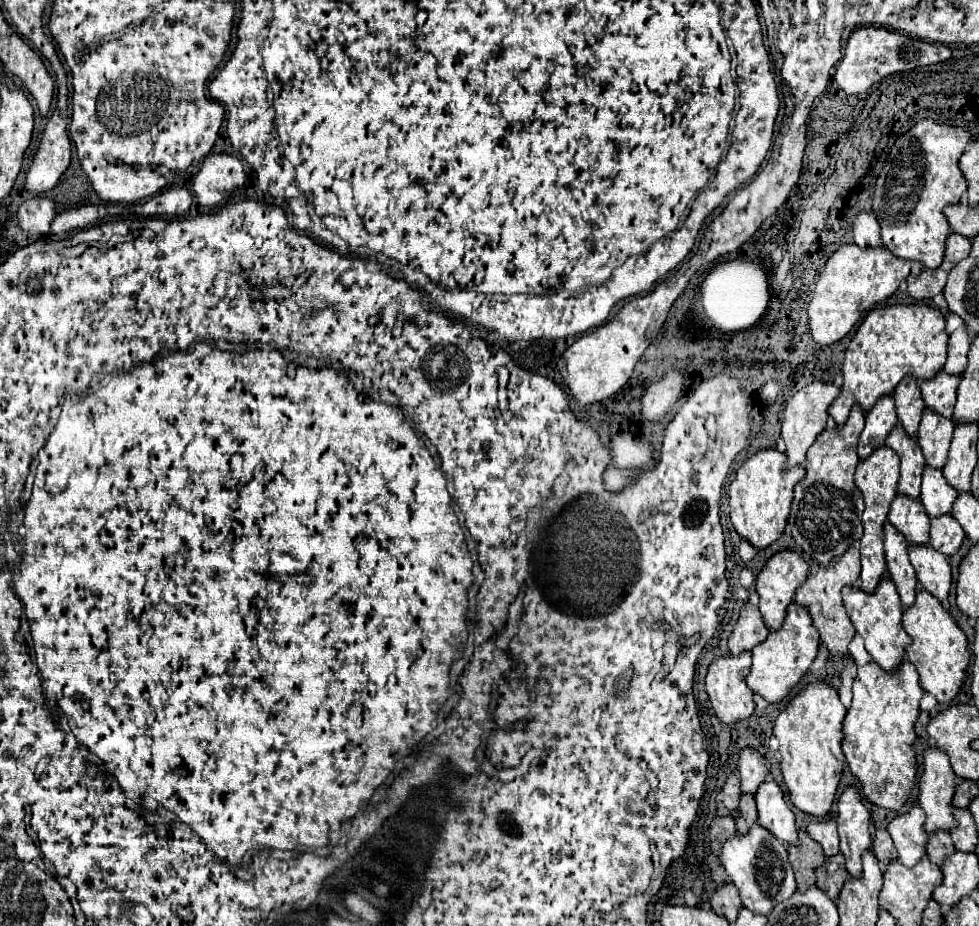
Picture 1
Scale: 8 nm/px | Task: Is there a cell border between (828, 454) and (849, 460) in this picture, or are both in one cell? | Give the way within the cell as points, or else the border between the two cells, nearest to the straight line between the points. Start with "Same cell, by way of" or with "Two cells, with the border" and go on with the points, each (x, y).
Same cell, by way of (833, 459)

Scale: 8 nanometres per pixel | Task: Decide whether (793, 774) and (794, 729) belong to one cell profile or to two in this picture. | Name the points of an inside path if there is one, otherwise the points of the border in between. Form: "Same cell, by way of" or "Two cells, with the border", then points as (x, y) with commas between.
Same cell, by way of (794, 771)

